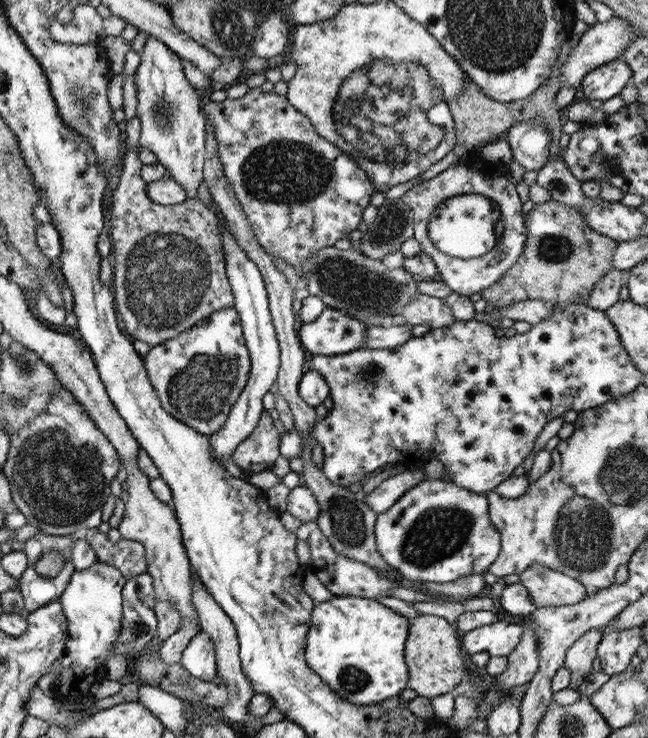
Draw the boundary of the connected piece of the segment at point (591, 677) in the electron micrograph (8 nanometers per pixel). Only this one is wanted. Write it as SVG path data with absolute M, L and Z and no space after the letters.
M589 629L577 637L577 640L573 641L565 651L563 667L571 672L568 688L579 693L578 703L587 702L590 695L594 694L610 678L594 672L591 666L601 637L597 629Z

